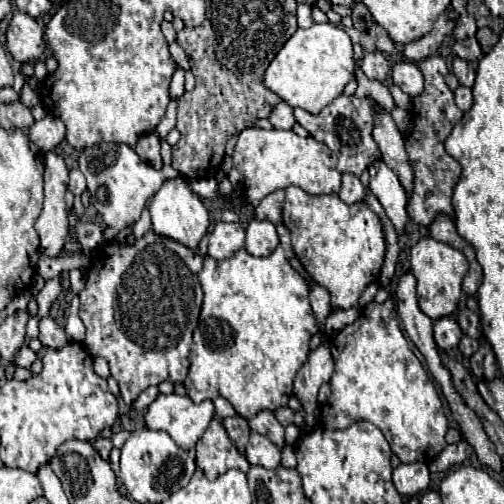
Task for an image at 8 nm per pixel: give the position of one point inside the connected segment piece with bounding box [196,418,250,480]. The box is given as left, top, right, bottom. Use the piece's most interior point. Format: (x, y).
(215, 453)

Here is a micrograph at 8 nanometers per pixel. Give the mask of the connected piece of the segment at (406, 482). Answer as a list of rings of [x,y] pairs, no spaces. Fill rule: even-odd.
[[[400,464],[394,468],[394,486],[400,494],[416,496],[428,488],[430,472],[424,464]]]

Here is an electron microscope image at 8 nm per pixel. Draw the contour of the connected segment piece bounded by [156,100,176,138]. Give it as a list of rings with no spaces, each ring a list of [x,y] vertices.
[[[172,100],[168,104],[168,110],[166,110],[166,116],[160,120],[160,124],[156,126],[156,134],[160,138],[166,138],[166,134],[176,126],[176,100]]]

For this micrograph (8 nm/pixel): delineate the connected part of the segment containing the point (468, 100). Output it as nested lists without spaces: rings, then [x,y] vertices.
[[[458,86],[454,94],[456,94],[456,106],[458,106],[462,112],[468,112],[470,106],[474,104],[474,100],[472,100],[472,90],[470,90],[470,88],[464,88],[464,86]]]

